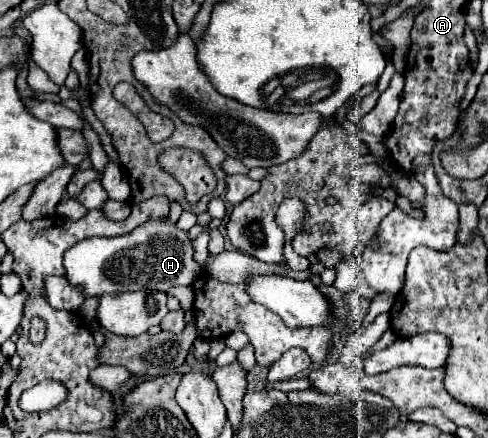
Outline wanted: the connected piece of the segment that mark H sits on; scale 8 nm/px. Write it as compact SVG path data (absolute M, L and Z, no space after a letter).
M168 218L148 220L132 232L116 238L86 238L64 254L66 280L82 288L86 298L120 290L160 290L172 286L192 286L200 278L200 264L194 260L192 240L186 230L176 228Z

